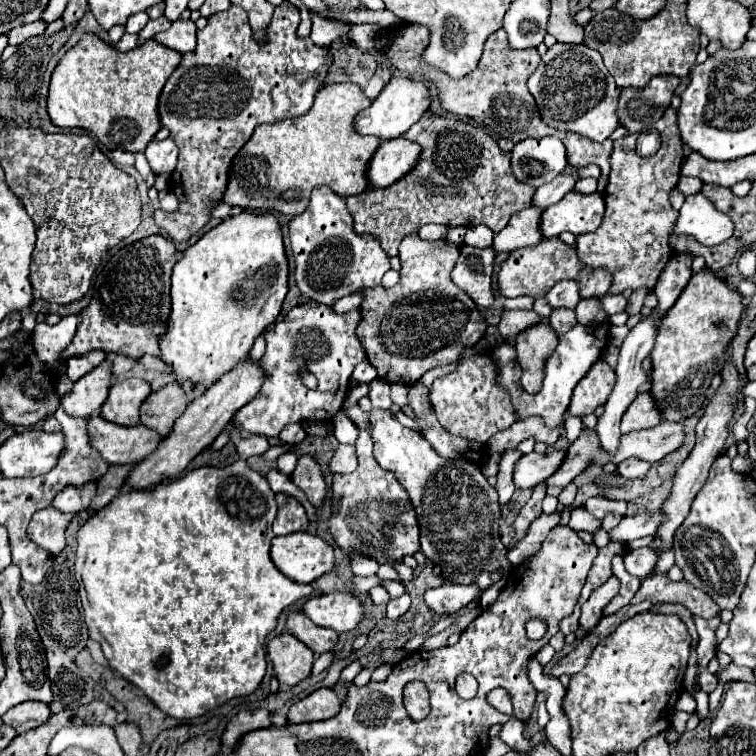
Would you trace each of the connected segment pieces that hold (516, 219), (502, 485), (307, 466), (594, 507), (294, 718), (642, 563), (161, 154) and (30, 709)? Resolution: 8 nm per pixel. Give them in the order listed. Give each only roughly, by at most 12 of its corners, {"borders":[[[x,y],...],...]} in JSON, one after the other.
{"borders":[[[523,208],[495,234],[493,250],[539,244],[543,208]],[[507,450],[499,462],[499,504],[507,504],[515,492],[513,468],[523,454]],[[303,456],[293,472],[295,486],[321,508],[327,486],[319,464]],[[597,496],[583,508],[602,520],[609,512],[624,517],[627,503]],[[319,688],[289,710],[289,722],[337,716],[341,702],[331,688]],[[653,548],[627,550],[625,570],[647,578],[659,556]],[[173,138],[153,140],[145,156],[155,174],[169,174],[177,164]],[[21,702],[3,722],[23,734],[45,724],[49,706]]]}

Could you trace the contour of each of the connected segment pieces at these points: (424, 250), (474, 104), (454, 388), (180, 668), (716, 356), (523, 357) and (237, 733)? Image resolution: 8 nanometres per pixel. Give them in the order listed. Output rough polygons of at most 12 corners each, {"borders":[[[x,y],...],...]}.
{"borders":[[[409,234],[399,284],[361,290],[379,378],[413,386],[487,322],[451,280],[461,246]],[[487,40],[471,74],[437,82],[441,106],[497,138],[553,136],[527,78],[541,56]],[[489,354],[437,378],[429,400],[449,434],[487,442],[517,420]],[[243,460],[77,532],[89,638],[171,718],[255,692],[313,592]],[[715,272],[661,320],[651,394],[665,420],[701,410],[747,306]],[[547,322],[517,336],[527,392],[541,390],[543,368],[557,348]],[[265,708],[241,710],[223,732],[223,746],[235,748],[253,730],[271,726]]]}

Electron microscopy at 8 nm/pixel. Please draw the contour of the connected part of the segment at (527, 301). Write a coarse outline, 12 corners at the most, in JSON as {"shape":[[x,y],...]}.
{"shape":[[528,296],[507,298],[504,309],[533,309],[534,299]]}

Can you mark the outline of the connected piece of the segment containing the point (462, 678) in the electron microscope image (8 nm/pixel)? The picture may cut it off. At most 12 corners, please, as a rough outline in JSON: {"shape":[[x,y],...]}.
{"shape":[[471,674],[457,676],[457,694],[465,700],[477,694],[477,680]]}

